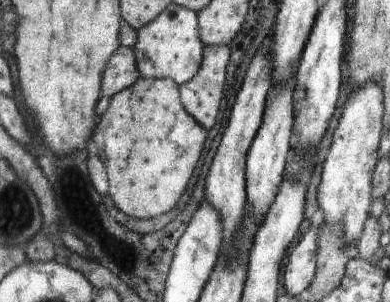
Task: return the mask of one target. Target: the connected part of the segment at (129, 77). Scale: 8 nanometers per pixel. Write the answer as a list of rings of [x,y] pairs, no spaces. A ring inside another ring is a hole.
[[[123,46],[115,57],[111,57],[111,65],[103,77],[103,95],[113,97],[115,93],[131,88],[140,78],[134,49]]]

